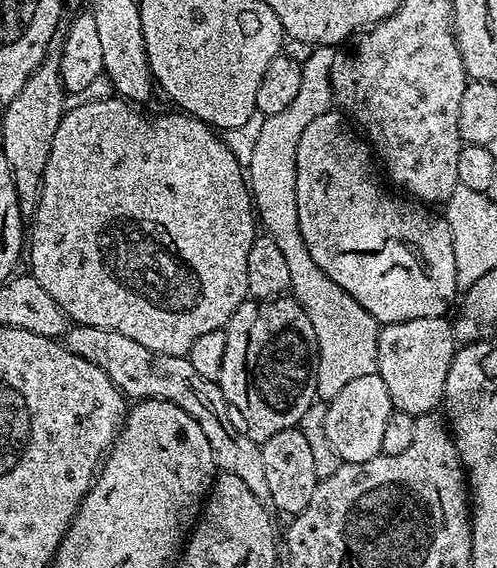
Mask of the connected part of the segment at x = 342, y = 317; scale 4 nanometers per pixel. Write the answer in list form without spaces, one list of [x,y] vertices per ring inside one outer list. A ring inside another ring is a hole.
[[[318,45],[311,51],[314,52],[307,59],[301,60],[300,91],[292,103],[280,113],[265,116],[248,166],[248,190],[261,230],[276,241],[288,264],[293,298],[297,299],[304,313],[308,313],[308,321],[312,321],[318,342],[316,387],[318,383],[318,391],[323,395],[319,396],[329,401],[348,381],[375,370],[380,324],[347,291],[340,289],[336,281],[328,278],[316,261],[312,261],[312,253],[308,253],[308,245],[304,245],[304,237],[300,233],[300,217],[296,209],[296,145],[300,145],[300,133],[304,133],[321,111],[331,106],[330,70],[335,48]]]

